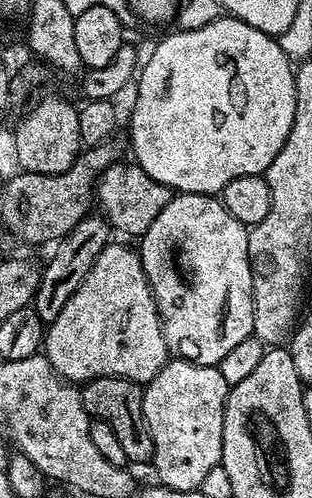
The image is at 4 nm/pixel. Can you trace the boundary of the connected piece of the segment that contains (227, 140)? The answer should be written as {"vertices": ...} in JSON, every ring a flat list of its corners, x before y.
{"vertices":[[223,17,212,21,212,25,204,25,204,29,191,31,175,30,175,35,166,35,154,47,150,60,143,62,140,74,136,79,138,92,134,95,134,108,130,111,130,147,134,150,133,162,137,163,152,181,160,181,160,185,170,188,174,193,187,195,217,196,228,185,228,181,236,181,236,177,261,175,268,165,276,161,276,153,284,149,288,141,288,133,292,129,292,121,296,117,296,81,294,80,295,64,284,53,279,40,268,33,260,33,260,29,252,29,244,21,233,17]]}

